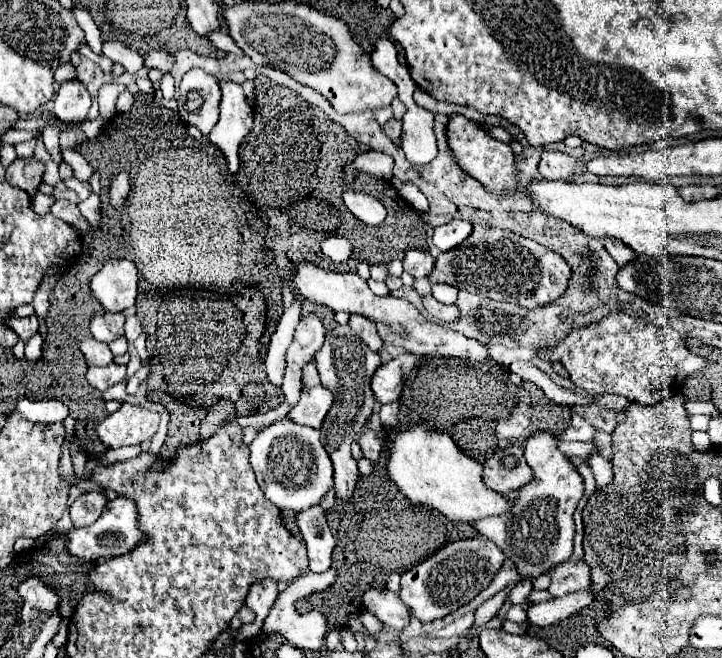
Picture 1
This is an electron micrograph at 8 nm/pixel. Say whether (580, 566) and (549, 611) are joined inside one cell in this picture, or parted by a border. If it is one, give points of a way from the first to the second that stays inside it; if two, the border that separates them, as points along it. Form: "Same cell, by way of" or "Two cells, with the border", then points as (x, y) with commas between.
Two cells, with the border (554, 598), (564, 597), (569, 593), (581, 592), (583, 589), (590, 588)

